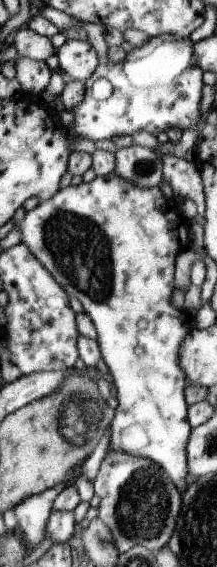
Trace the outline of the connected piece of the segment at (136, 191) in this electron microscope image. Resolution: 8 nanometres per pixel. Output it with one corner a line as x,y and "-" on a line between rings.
115,171
104,176
96,176
92,181
82,182
80,185
67,185
61,187
58,193
39,203
32,211
25,213
22,221
17,223
18,231
20,231
20,241
24,243
30,253
48,269
52,277
56,279
56,283
62,286
69,297
76,298
82,304
86,315
90,317
94,327
97,331
97,342
100,348
102,359
104,359
108,366
110,375
112,375
113,385
116,388
116,397
118,400
118,408
115,410
114,419
110,424
110,443
108,451
118,451
118,453
128,453
128,455
142,456
143,458
150,459
154,463
162,466
162,469
170,476
176,487
183,491
189,485
186,483
188,477
188,460
187,460
187,443
191,432
191,427
188,421
186,395
184,389
187,387
186,375
182,371
182,367
178,365
178,357
180,357
180,345
186,339
191,325
186,320
186,315
183,309
174,307
172,303
172,291
174,291
174,271
175,261
180,251
188,249
190,245
189,226
190,221
182,212
182,206
177,203
172,197
164,196
164,191
159,186
156,187
138,187
126,179
122,179
120,175
115,175

